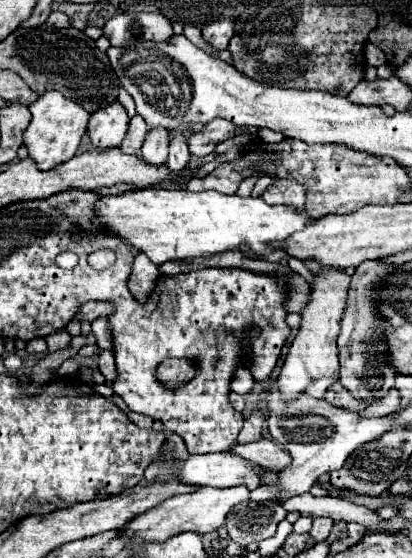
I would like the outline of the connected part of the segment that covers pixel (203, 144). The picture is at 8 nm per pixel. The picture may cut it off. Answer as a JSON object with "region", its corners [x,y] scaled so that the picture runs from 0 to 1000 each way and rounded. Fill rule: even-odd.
{"region":[[[522,211],[517,219],[498,222],[498,229],[488,237],[473,237],[473,240],[454,244],[459,269],[473,280],[502,280],[502,276],[522,272],[522,265],[527,265],[532,254],[566,247],[570,233],[575,233],[575,222],[566,222],[556,215]]]}

